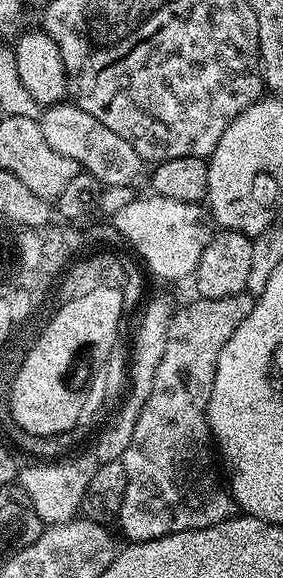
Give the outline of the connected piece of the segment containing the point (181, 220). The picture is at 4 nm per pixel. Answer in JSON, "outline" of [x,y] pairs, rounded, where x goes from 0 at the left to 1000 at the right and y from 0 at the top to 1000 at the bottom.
{"outline":[[[519,337],[491,339],[410,365],[396,391],[420,401],[428,415],[488,436],[488,445],[558,479],[587,486],[668,481],[735,427],[749,408],[749,382],[710,353],[622,351],[622,344],[580,344]]]}

